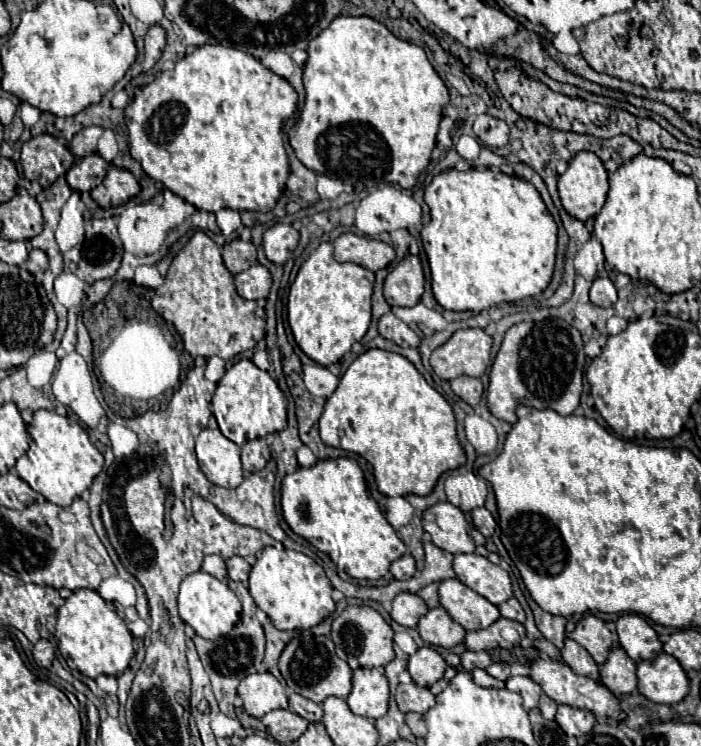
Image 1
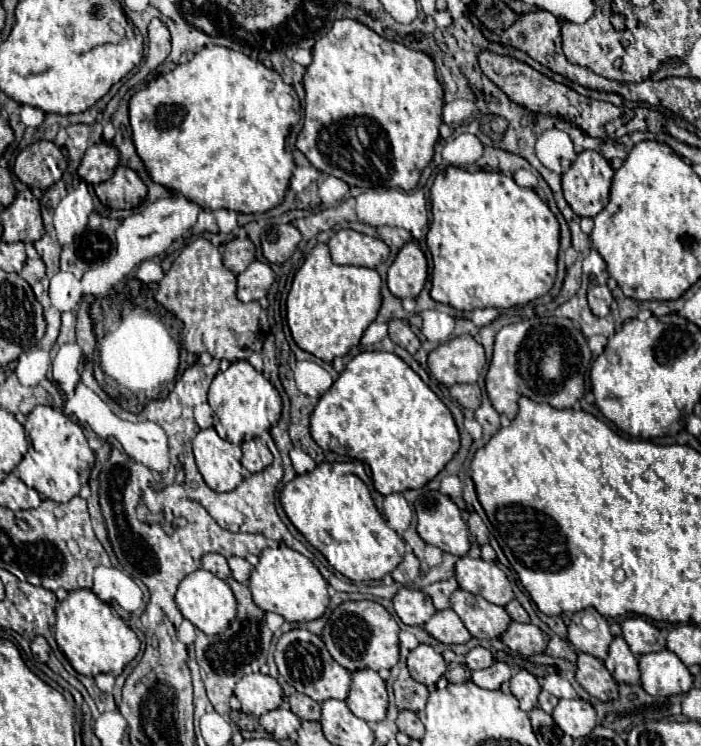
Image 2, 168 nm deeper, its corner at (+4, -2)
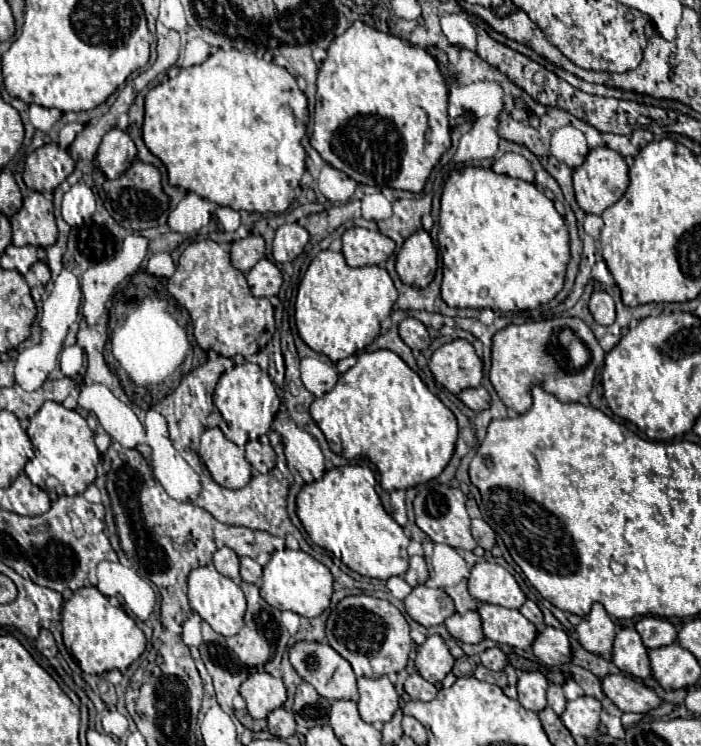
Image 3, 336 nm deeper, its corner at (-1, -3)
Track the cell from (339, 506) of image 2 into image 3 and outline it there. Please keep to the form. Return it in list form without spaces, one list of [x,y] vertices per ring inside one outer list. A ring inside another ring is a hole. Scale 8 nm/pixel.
[[[368,466],[333,468],[325,472],[321,480],[305,484],[299,490],[295,512],[317,546],[329,550],[335,558],[343,558],[343,564],[361,576],[387,580],[405,574],[409,566],[409,538],[381,506],[376,485],[374,473]]]

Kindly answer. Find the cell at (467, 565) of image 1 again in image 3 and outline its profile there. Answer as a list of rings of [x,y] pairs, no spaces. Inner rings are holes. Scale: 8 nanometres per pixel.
[[[477,562],[469,576],[469,594],[479,602],[499,604],[505,608],[521,608],[525,594],[517,580],[499,564]]]

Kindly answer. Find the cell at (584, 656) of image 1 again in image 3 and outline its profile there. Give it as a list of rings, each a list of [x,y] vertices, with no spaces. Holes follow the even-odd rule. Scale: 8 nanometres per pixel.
[[[607,674],[601,678],[601,686],[605,696],[623,712],[649,712],[661,704],[653,690],[625,674]]]

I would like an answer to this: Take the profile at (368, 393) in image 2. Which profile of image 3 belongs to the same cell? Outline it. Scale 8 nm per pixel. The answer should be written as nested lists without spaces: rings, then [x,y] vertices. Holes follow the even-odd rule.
[[[391,350],[357,354],[357,364],[339,376],[335,388],[313,400],[311,418],[335,454],[369,458],[381,474],[385,492],[437,478],[455,452],[459,432],[453,412]]]

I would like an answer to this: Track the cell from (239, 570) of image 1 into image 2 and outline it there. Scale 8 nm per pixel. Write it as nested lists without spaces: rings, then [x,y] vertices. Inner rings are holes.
[[[230,557],[228,563],[230,563],[230,569],[232,569],[232,577],[236,581],[240,581],[240,583],[248,583],[250,573],[252,573],[254,567],[246,559],[242,559],[242,557]]]

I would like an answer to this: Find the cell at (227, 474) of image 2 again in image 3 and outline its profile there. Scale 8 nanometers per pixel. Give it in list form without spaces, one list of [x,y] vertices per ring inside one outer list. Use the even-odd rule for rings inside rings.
[[[207,428],[203,432],[199,456],[211,478],[223,488],[237,490],[251,480],[251,464],[245,460],[245,450],[227,440],[219,428]]]

